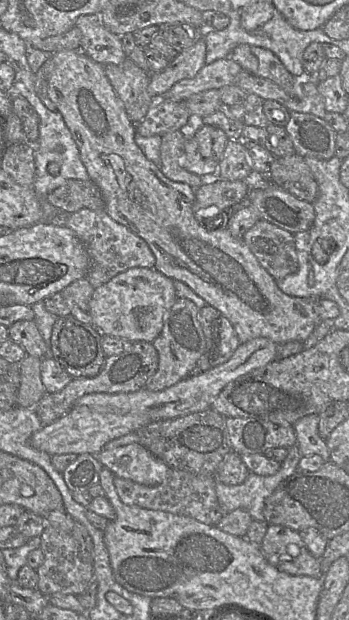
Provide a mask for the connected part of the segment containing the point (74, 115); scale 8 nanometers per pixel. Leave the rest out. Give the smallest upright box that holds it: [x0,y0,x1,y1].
[48,49,321,345]

